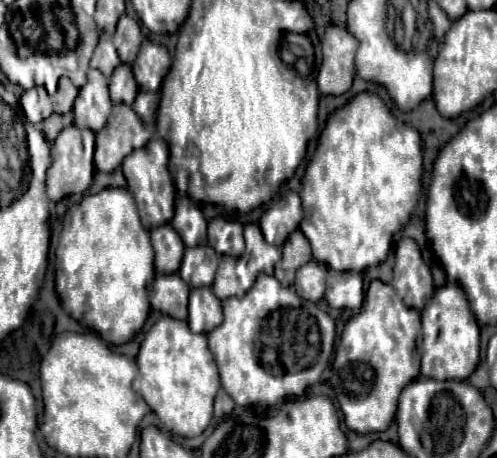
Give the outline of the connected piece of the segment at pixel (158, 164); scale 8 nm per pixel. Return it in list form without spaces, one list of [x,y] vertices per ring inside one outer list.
[[[152,139],[146,147],[132,151],[122,163],[124,177],[128,181],[128,189],[134,193],[138,211],[148,229],[168,223],[174,216],[176,189],[174,181],[168,173],[168,145],[162,139]]]

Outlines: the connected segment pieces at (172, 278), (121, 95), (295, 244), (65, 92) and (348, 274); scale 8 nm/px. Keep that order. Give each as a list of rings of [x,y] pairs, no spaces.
[[[178,273],[156,275],[150,293],[151,308],[176,319],[186,319],[188,293],[190,287],[184,285],[184,281],[180,281]]]
[[[122,63],[114,69],[110,77],[110,98],[114,103],[132,105],[138,93],[138,85],[134,81],[132,67]]]
[[[296,229],[296,231],[288,237],[288,241],[284,243],[282,249],[282,261],[280,261],[280,265],[282,265],[282,269],[286,271],[286,279],[292,279],[294,271],[296,271],[300,265],[308,263],[310,259],[312,259],[310,243],[308,243],[308,239],[304,237],[304,233],[302,233],[300,229]]]
[[[62,77],[58,81],[58,91],[54,95],[54,111],[56,113],[68,113],[72,109],[74,97],[76,97],[76,87],[70,83],[68,77]]]
[[[328,271],[326,281],[326,301],[334,309],[352,309],[358,311],[364,299],[362,275],[354,271]]]

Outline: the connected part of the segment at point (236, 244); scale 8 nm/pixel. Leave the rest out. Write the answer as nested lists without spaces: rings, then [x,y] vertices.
[[[216,217],[208,223],[208,243],[214,247],[218,255],[240,257],[244,251],[244,239],[240,231],[242,231],[242,225],[238,221]]]

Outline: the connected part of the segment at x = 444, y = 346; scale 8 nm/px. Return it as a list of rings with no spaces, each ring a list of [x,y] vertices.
[[[444,285],[436,289],[430,299],[434,305],[426,305],[421,312],[423,331],[420,376],[446,381],[468,379],[480,359],[480,331],[474,313],[468,307],[468,299],[458,285]]]

